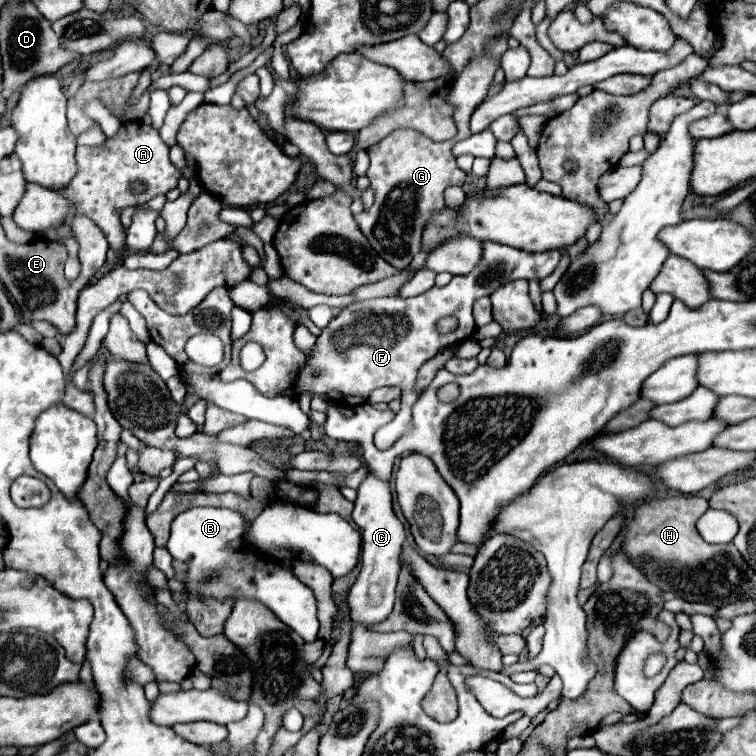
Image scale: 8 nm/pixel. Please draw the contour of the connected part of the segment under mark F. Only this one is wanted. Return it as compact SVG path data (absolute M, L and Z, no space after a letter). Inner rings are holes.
M497 242L483 244L483 258L473 268L471 274L453 276L447 286L433 286L421 296L403 300L399 296L373 298L349 304L343 308L327 328L321 330L311 352L299 350L293 342L293 320L281 310L279 304L269 304L253 314L253 324L249 332L233 342L233 360L219 374L221 380L249 380L263 396L275 394L293 394L301 396L309 392L311 396L329 396L339 406L359 406L369 400L369 394L375 388L397 386L401 388L401 407L395 418L375 434L375 446L387 450L401 434L411 428L412 407L419 396L417 392L417 372L431 360L441 348L467 340L475 332L475 322L471 316L471 306L477 298L491 296L499 286L511 280L543 280L549 276L561 258L561 250L545 252L525 252ZM441 318L457 318L455 332L441 334L437 332L437 322ZM245 342L257 342L265 350L265 362L255 372L243 372L239 366L239 348ZM353 396L353 398L345 398Z

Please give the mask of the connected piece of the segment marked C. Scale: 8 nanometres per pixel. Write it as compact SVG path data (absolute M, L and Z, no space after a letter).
M367 474L367 478L361 482L357 490L357 500L353 508L353 522L357 524L361 534L361 572L355 578L347 600L351 608L351 620L355 624L363 624L365 628L383 622L393 610L397 572L399 572L399 554L403 548L405 534L403 534L401 520L393 512L391 500L393 496L389 484Z

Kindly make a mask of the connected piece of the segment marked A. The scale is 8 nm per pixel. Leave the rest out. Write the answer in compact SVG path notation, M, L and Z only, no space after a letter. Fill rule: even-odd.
M141 120L121 124L119 132L107 138L101 146L77 146L77 176L61 192L75 202L79 214L91 218L105 234L113 250L125 248L125 230L119 214L125 206L145 204L159 194L167 194L177 186L181 172L169 160L169 146L161 140L159 132ZM141 182L145 192L133 192L133 184Z

